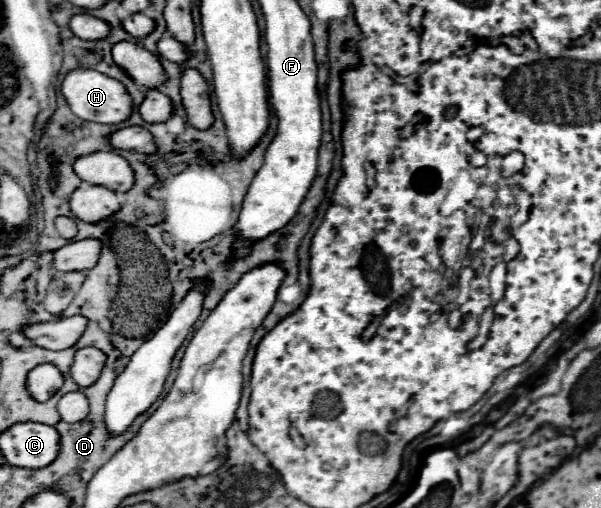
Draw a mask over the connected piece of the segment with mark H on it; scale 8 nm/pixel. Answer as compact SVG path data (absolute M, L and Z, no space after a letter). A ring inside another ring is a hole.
M74 70L70 72L62 82L62 92L72 108L72 112L90 122L102 122L102 124L122 124L132 116L132 96L128 96L128 90L118 80L112 80L110 76L104 76L96 70Z

